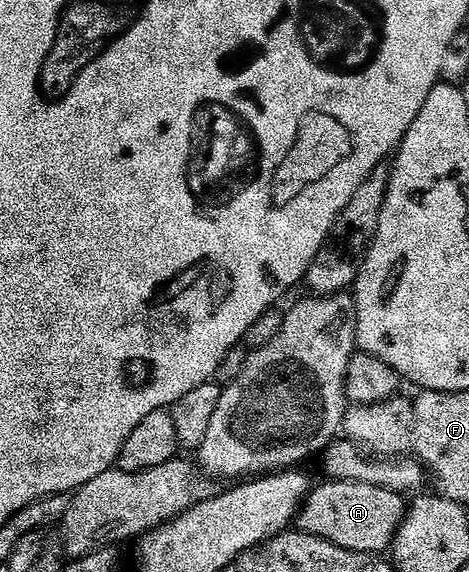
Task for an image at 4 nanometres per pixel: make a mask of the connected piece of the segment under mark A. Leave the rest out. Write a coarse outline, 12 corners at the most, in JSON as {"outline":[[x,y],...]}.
{"outline":[[352,480],[312,487],[298,531],[383,554],[405,515],[400,493]]}

